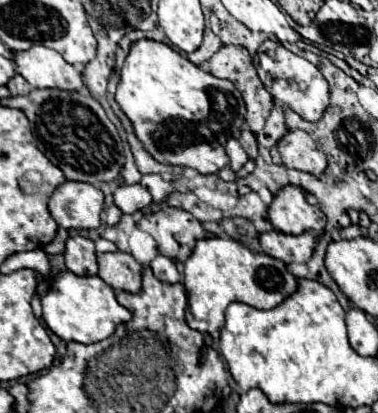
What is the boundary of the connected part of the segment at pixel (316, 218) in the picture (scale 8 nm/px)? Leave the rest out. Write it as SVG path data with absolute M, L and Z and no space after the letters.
M287 185L273 197L267 209L267 219L271 223L271 229L287 235L323 231L327 223L321 209L307 203L305 191L293 185Z

